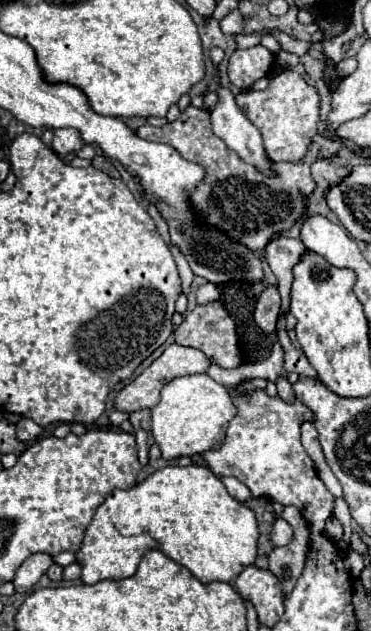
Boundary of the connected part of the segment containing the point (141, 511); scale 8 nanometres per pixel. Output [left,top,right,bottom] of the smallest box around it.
[76,465,258,585]

